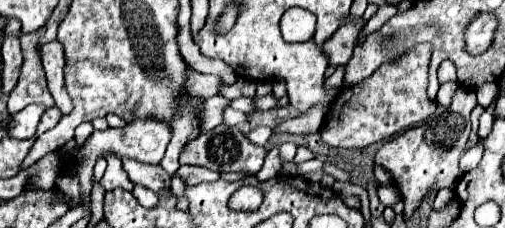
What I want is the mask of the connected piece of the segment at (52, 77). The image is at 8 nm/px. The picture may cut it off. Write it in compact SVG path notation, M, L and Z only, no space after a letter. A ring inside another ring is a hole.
M59 41L47 43L41 51L41 57L43 57L45 73L47 73L47 85L55 99L55 105L63 111L63 115L69 115L73 109L73 103L71 103L71 97L63 83L63 63L65 63L63 45Z

